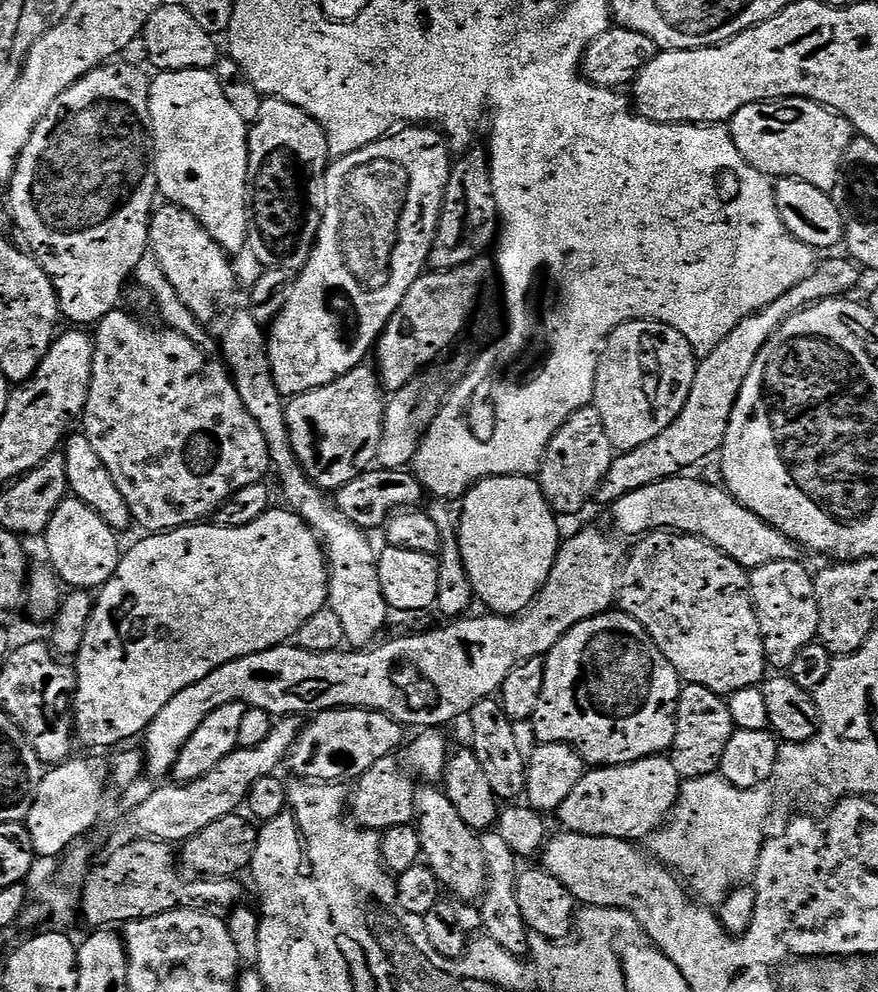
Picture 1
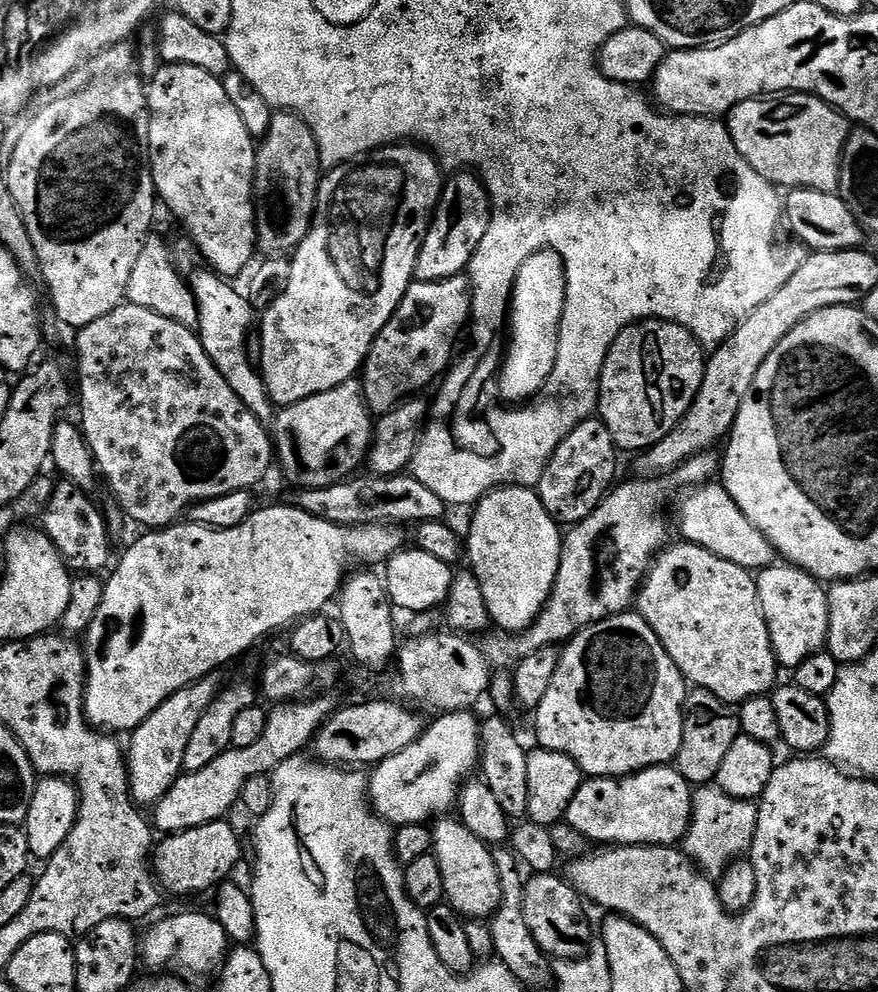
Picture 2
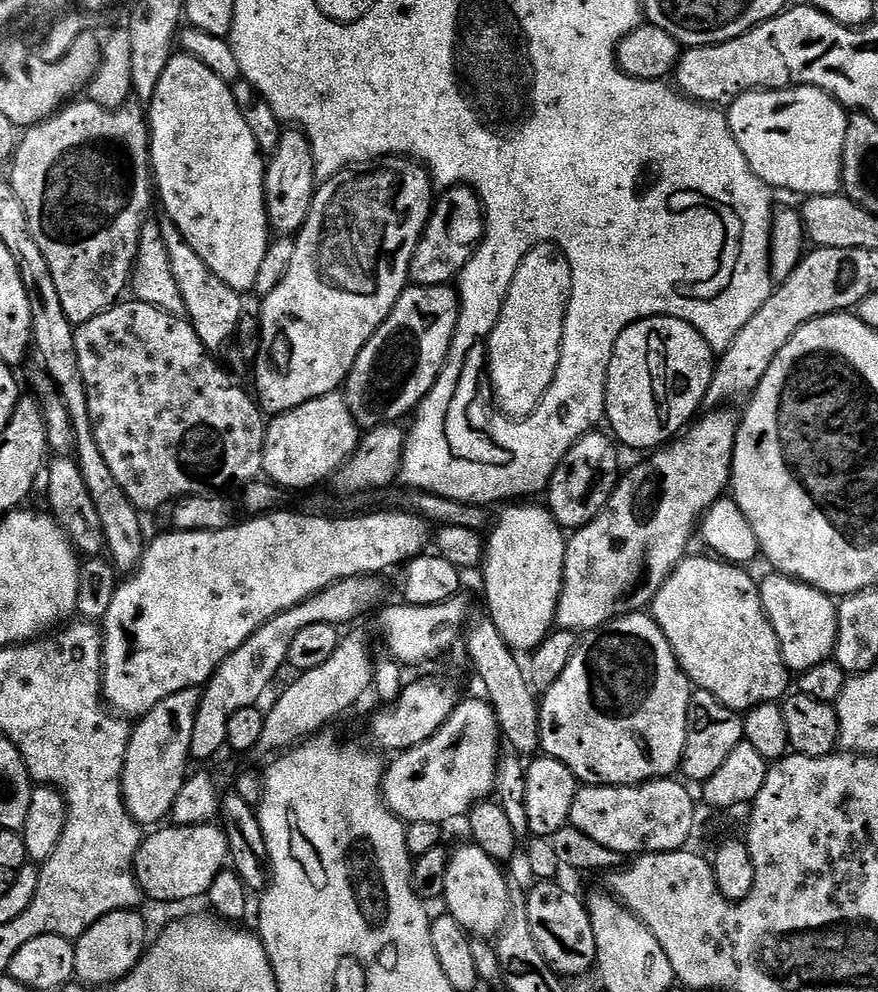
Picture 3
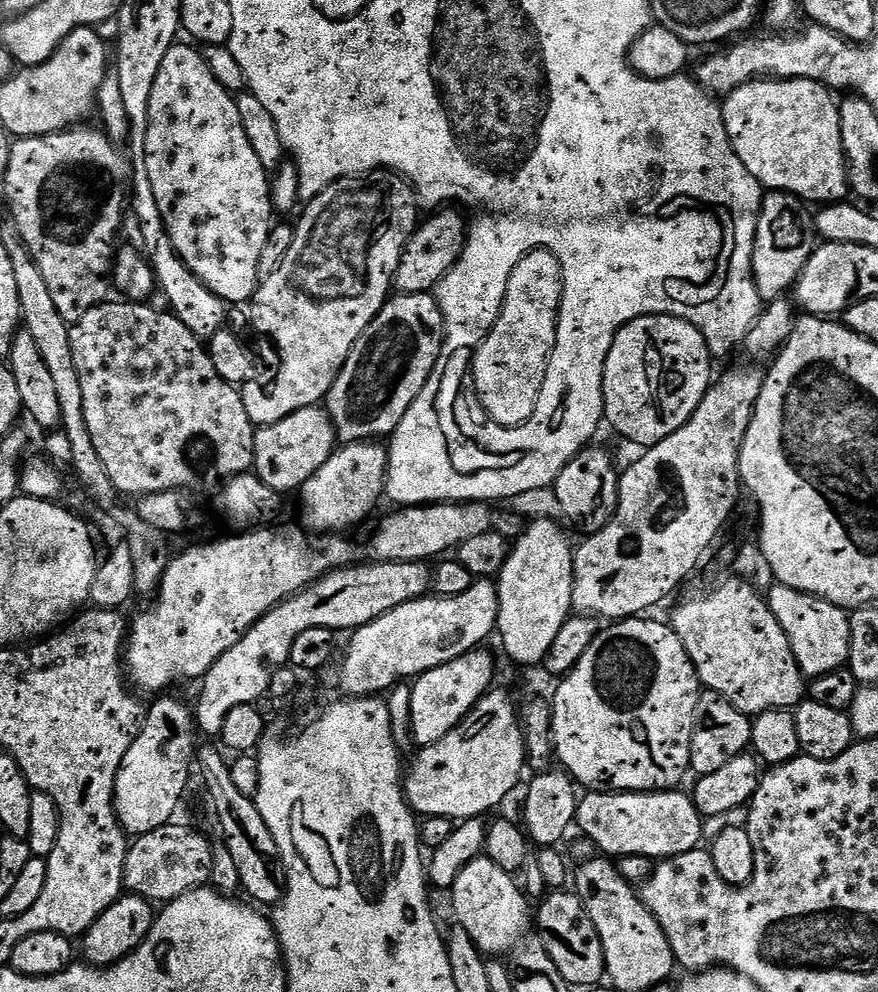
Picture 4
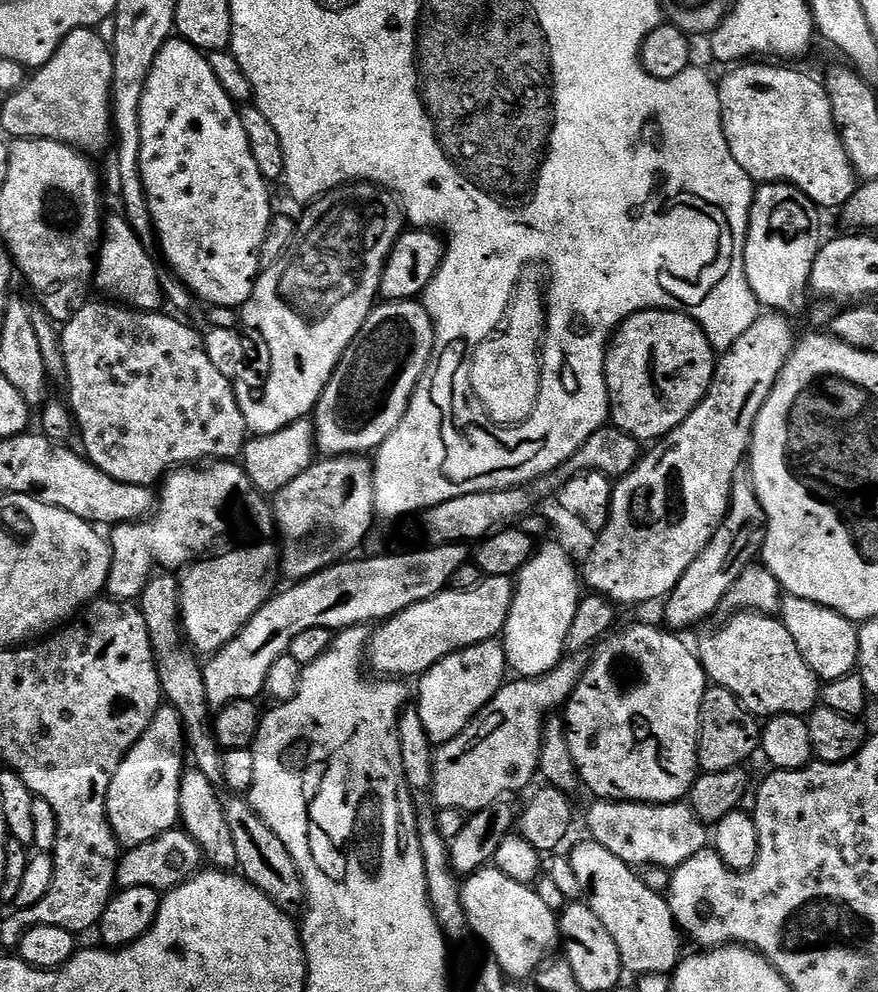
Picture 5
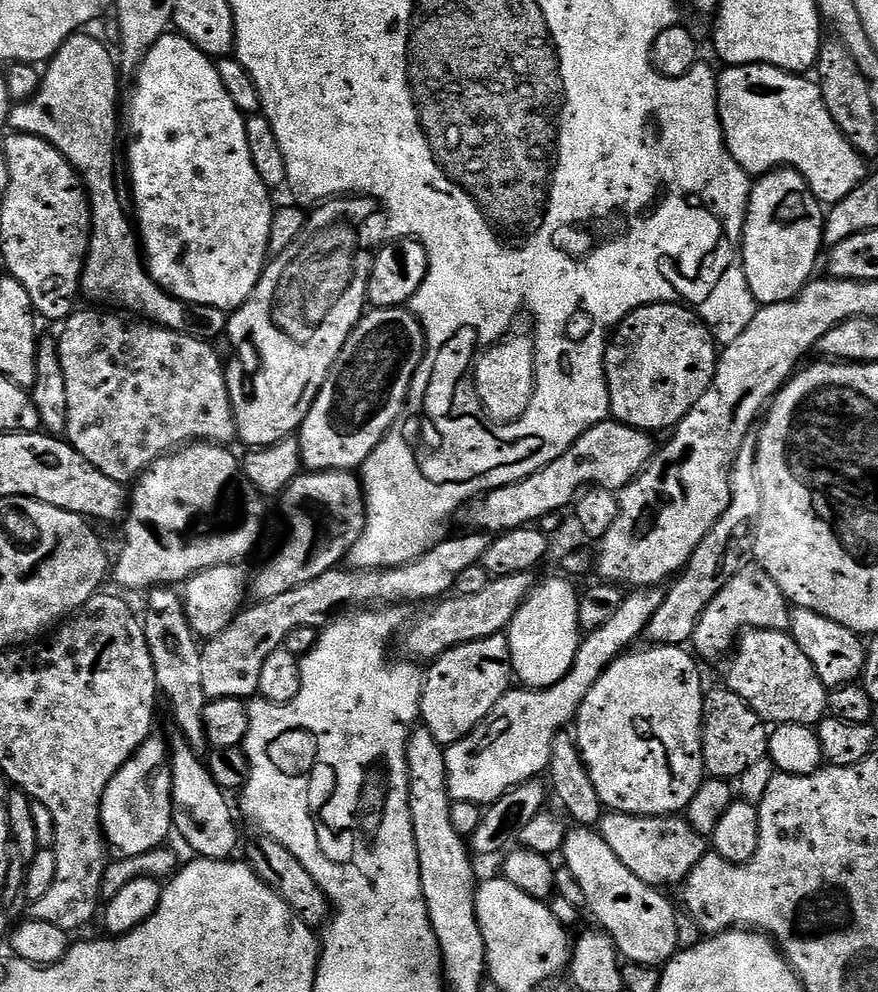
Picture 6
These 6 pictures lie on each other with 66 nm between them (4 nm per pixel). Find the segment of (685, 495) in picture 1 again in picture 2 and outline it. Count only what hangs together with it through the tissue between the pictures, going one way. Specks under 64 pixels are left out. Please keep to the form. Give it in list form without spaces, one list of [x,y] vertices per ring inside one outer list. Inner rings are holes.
[[[709,482],[697,487],[680,504],[680,532],[685,541],[697,544],[718,558],[726,558],[726,562],[734,562],[734,566],[742,566],[749,570],[771,568],[777,563],[778,553],[775,546],[738,510],[738,502],[730,498],[727,490],[716,482]]]

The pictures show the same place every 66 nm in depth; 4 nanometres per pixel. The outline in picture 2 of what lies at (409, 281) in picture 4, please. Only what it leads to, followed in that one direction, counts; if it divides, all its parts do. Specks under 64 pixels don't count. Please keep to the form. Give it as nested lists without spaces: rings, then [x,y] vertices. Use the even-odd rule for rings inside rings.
[[[460,170],[449,175],[418,254],[415,279],[442,282],[467,273],[468,263],[474,258],[478,246],[482,246],[482,238],[486,238],[491,217],[492,199],[488,197],[484,182],[477,173]]]

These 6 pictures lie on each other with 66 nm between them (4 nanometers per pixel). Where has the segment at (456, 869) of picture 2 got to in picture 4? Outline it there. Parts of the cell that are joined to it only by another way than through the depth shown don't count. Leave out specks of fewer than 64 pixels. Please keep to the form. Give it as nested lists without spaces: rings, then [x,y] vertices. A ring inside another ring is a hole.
[[[482,855],[470,862],[462,874],[458,874],[450,889],[452,908],[456,911],[455,923],[464,928],[466,934],[470,934],[481,952],[492,958],[504,954],[500,952],[511,953],[521,943],[519,940],[527,934],[528,927],[531,929],[534,924],[530,908],[528,912],[529,897],[519,883],[516,885],[516,879],[513,873],[495,864],[487,855]]]

